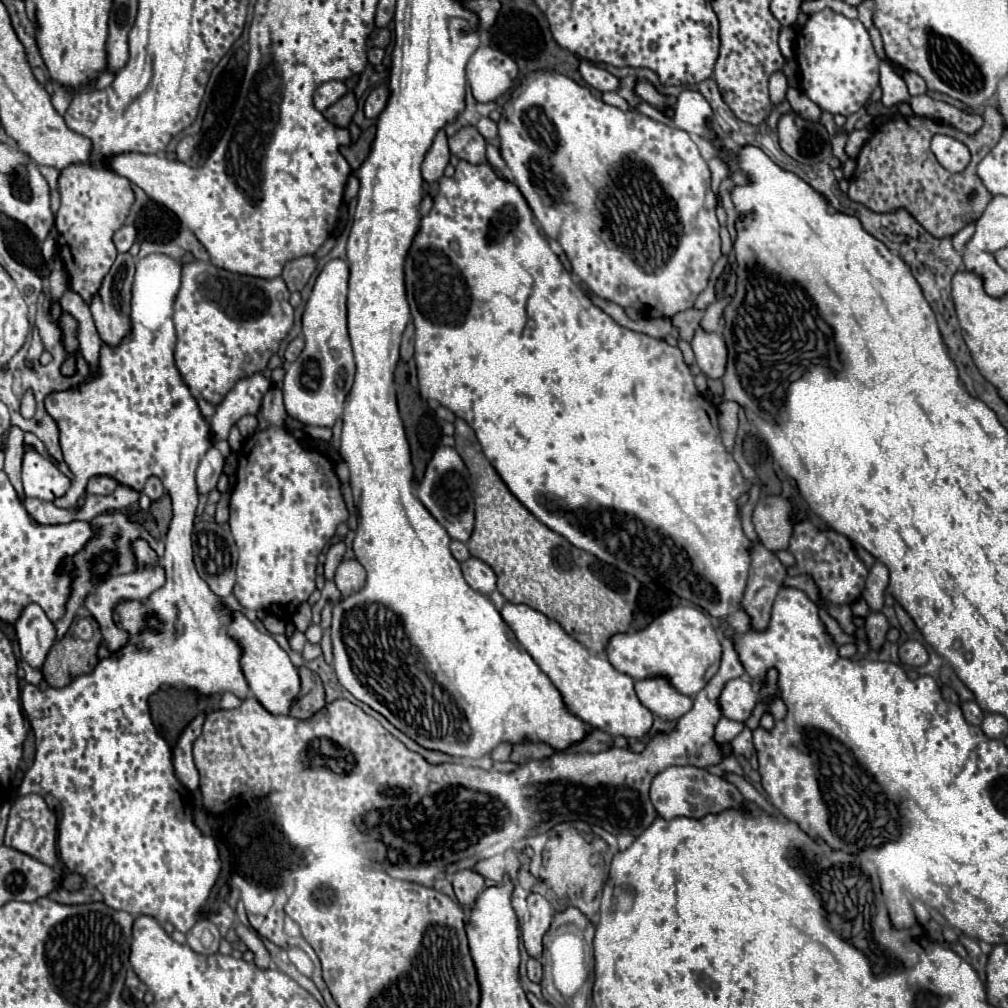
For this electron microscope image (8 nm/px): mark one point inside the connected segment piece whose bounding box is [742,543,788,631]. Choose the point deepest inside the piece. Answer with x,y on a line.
767,574

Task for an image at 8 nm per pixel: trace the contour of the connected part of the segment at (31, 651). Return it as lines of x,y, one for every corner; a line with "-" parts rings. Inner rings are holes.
30,603
24,607
22,615
14,623
14,629
16,629
16,639
20,645
22,659
30,667
42,669
46,655
56,639
54,623
46,617
40,605

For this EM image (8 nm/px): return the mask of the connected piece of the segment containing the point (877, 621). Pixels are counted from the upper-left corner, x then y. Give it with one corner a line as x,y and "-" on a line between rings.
870,613
866,617
866,633
870,639
872,649
880,649
880,645
884,643
884,637
888,633
888,619
882,613

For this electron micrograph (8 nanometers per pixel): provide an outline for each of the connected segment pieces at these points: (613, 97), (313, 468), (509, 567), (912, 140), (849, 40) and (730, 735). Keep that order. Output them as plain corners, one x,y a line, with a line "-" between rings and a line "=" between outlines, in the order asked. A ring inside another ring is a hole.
612,91
612,93
604,93
604,95
602,95
602,101
606,101
608,105
618,107
618,109
622,109
622,111
628,111
628,109
630,109
630,105
628,105
618,93
614,93
614,91
=
270,389
264,399
258,417
258,431
246,441
246,465
238,469
238,479
230,497
230,531
238,545
238,567
234,595
244,609
266,611
280,619
290,621
298,605
304,603
316,589
316,565
320,551
328,545
336,527
348,519
348,511
340,493
340,481
334,473
334,465
312,451
304,451
300,443
284,431
284,403
282,391
-
294,447
298,447
298,491
294,491
=
464,425
456,431
456,449
470,469
476,495
476,525
468,541
472,557
488,563
498,575
498,591
510,603
526,603
532,609
560,623
560,627
588,647
592,653
604,653
608,639
614,633
626,633
632,623
634,603
640,583
596,559
590,553
576,549
556,531
540,523
504,485
496,469
484,457
472,431
=
988,107
984,111
984,127
974,135
918,115
892,119
874,131
872,139
856,157
856,171
850,179
848,197
852,201
864,203
876,213
896,211
904,207
934,237
952,237
954,231
976,221
992,199
992,195
976,175
976,165
1000,141
1002,129
1004,121
996,107
-
936,133
964,135
964,145
972,155
972,161
964,171
950,173
936,161
934,153
930,151
930,141
=
824,9
812,13
802,29
798,47
798,65
802,71
802,91
824,111
832,115
852,115
866,105
878,85
878,55
872,47
866,27
858,19
=
726,721
726,725
716,725
714,741
716,741
718,745
730,743
742,729
744,729
744,725
742,725
742,723
736,723
736,721

